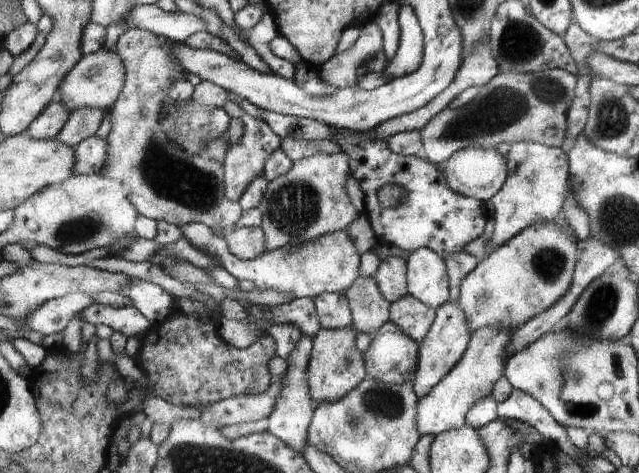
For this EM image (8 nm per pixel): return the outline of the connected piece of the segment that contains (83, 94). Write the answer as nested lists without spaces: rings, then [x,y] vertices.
[[[102,48],[96,53],[85,55],[82,61],[64,77],[56,99],[62,99],[62,103],[72,112],[82,107],[106,109],[108,112],[110,107],[114,107],[116,99],[120,99],[125,85],[126,61],[122,61],[117,50],[108,51]]]

